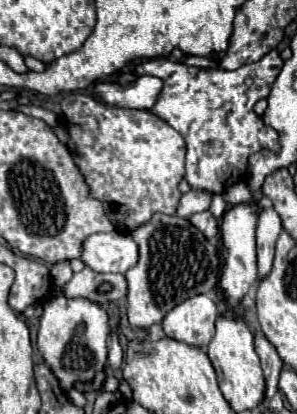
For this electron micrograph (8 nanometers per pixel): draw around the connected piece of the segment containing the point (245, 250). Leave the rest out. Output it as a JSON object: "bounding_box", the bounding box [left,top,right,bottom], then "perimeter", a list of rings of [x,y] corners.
{"bounding_box":[220,204,258,308],"perimeter":[[[250,204],[232,206],[222,218],[220,234],[222,234],[222,244],[226,248],[226,254],[224,254],[224,268],[222,268],[222,276],[220,276],[220,288],[224,290],[226,304],[230,308],[236,308],[236,304],[242,300],[242,296],[258,280],[254,230],[256,230],[256,206],[250,206]]]}

